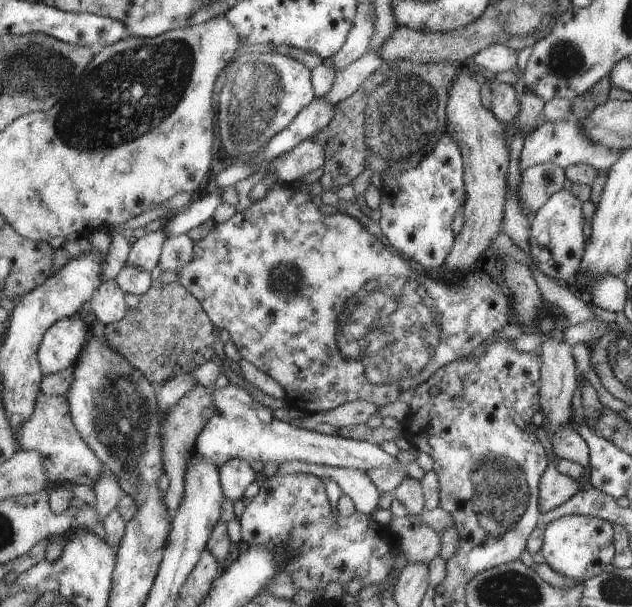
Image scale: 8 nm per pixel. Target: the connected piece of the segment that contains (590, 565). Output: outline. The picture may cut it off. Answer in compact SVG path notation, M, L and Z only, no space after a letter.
M565 514L548 523L541 548L546 563L553 571L580 582L601 574L605 565L613 563L616 551L614 524L583 514Z

